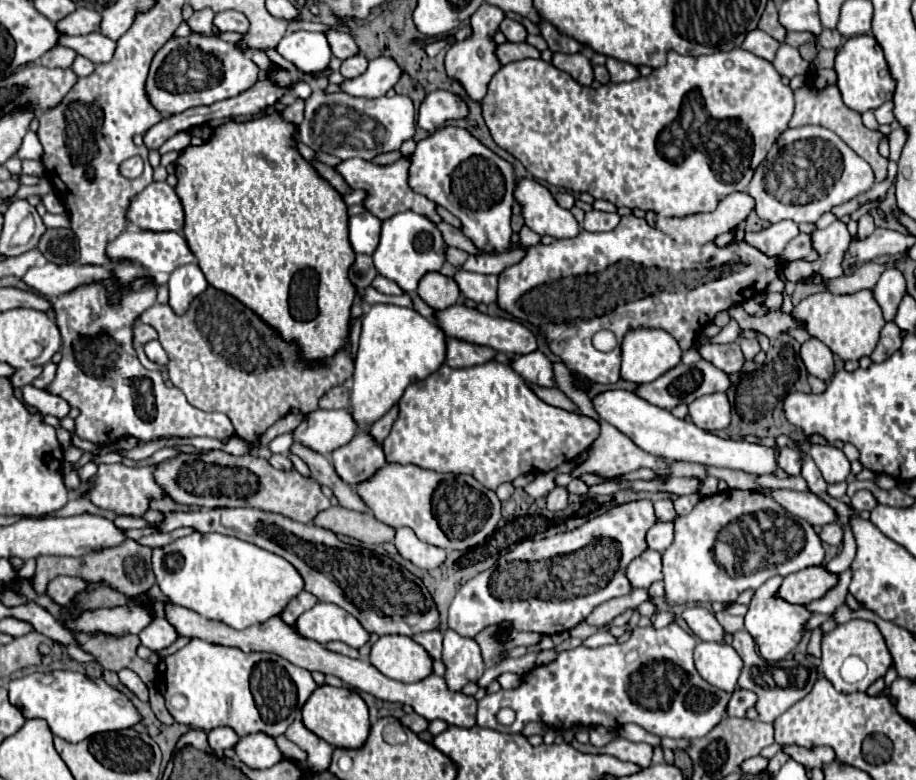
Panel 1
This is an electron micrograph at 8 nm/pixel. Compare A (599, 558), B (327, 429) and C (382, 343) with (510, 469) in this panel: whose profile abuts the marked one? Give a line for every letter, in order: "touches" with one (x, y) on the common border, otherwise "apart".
A: apart
B: apart
C: touches (418, 381)

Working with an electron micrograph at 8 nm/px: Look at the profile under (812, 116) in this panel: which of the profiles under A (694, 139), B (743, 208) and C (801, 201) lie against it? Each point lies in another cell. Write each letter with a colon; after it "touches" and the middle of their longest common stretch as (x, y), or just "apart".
A: touches (794, 108)
B: apart
C: touches (843, 141)

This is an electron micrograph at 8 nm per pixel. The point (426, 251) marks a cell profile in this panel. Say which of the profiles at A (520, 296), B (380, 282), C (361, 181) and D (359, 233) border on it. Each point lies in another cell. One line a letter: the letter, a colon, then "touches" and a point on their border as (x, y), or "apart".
A: apart
B: touches (393, 281)
C: touches (411, 211)
D: touches (379, 237)

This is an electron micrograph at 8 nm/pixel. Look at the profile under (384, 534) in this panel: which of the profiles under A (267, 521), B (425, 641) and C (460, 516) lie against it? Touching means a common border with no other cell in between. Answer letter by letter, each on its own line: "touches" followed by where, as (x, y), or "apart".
A: touches (325, 528)
B: apart
C: touches (381, 521)

